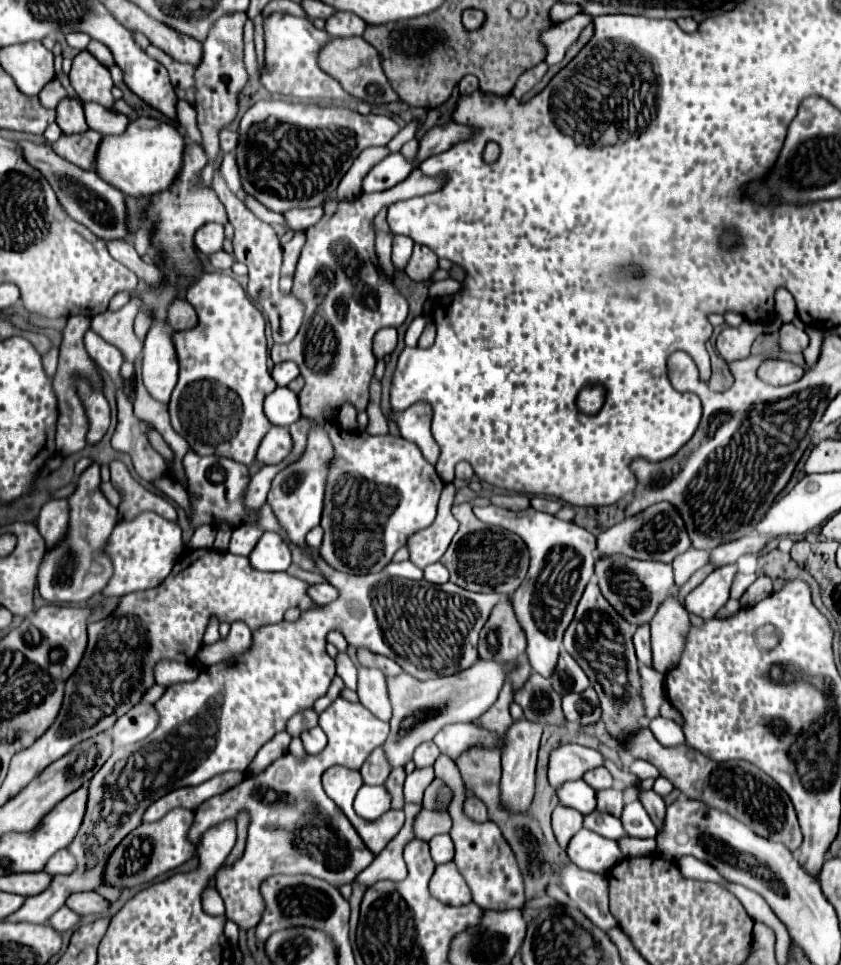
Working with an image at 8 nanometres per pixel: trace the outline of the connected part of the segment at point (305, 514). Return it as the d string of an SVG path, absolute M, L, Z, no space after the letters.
M316 428L308 436L308 446L306 446L304 456L294 466L288 466L286 470L282 470L272 482L272 488L268 494L268 504L270 504L278 524L282 526L286 536L290 538L290 542L296 544L298 548L306 546L306 534L314 526L320 524L326 466L328 466L330 458L332 458L332 444L326 436L326 432L322 428Z

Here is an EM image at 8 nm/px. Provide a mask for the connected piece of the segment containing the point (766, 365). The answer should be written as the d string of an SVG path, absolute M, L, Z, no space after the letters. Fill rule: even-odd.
M768 360L762 362L758 368L758 378L766 384L774 384L774 386L786 386L798 380L798 376L794 376L794 364L788 360Z

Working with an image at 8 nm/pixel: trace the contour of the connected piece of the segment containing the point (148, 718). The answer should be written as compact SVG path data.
M146 702L136 704L130 712L120 716L112 726L110 732L114 736L114 746L134 744L144 740L148 734L156 730L158 722L160 722L160 716L152 704L146 704Z

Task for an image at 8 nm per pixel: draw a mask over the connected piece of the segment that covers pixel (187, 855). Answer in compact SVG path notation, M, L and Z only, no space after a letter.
M174 808L158 822L140 824L140 828L130 832L130 836L126 836L126 840L122 840L122 844L112 852L108 866L106 866L106 884L126 888L126 886L150 882L156 876L166 874L182 866L186 860L190 860L194 856L194 846L188 842L192 816L194 812L190 810Z

